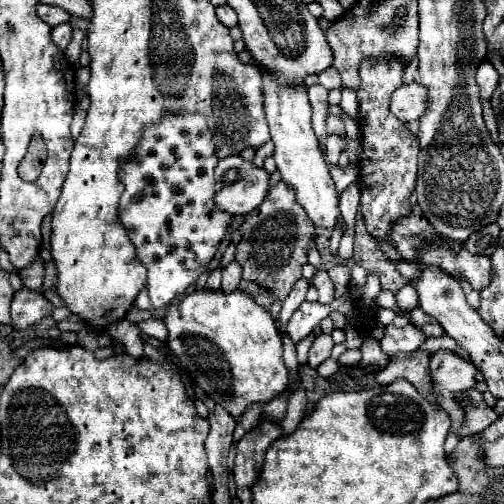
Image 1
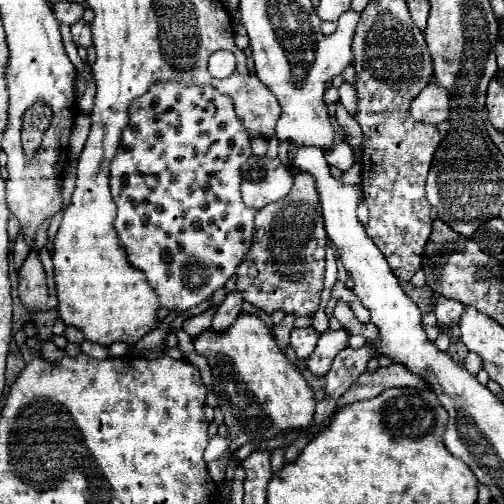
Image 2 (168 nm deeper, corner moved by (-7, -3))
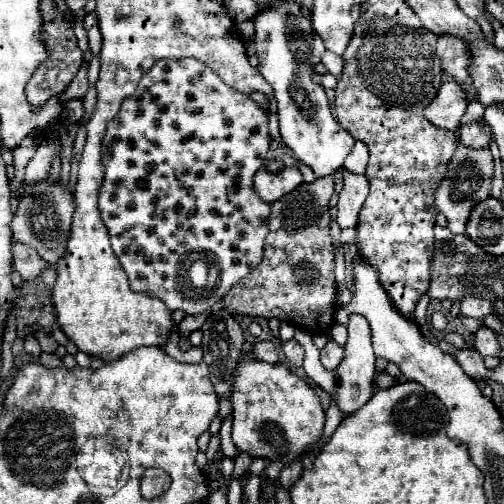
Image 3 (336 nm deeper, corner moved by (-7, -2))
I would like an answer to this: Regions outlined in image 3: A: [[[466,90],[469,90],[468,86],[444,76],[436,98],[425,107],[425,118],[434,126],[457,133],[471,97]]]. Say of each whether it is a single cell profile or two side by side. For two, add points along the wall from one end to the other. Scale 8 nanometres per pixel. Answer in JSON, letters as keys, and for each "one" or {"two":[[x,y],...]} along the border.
{"A":"one"}

